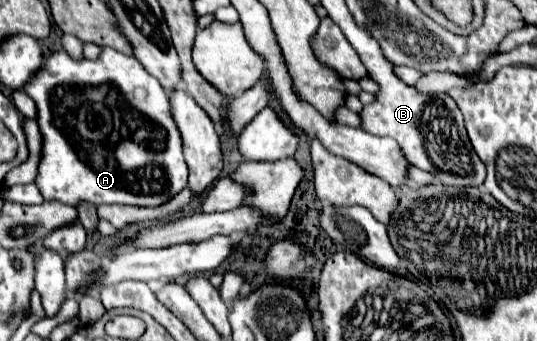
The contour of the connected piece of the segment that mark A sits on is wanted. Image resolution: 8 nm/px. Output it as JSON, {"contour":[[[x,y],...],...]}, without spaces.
{"contour":[[[104,47],[102,53],[98,55],[98,59],[76,61],[66,51],[58,51],[58,53],[50,55],[46,59],[46,65],[42,67],[42,71],[38,71],[30,79],[30,83],[24,87],[24,91],[36,103],[38,125],[40,125],[40,131],[42,131],[42,137],[44,137],[44,153],[42,153],[38,177],[34,181],[36,187],[40,189],[40,193],[44,195],[44,199],[60,201],[60,203],[72,205],[72,207],[78,207],[80,203],[90,203],[90,205],[120,203],[120,205],[134,205],[134,207],[158,207],[158,205],[168,203],[174,195],[178,195],[186,187],[188,167],[186,167],[184,155],[182,155],[182,137],[180,137],[180,131],[178,131],[176,121],[172,117],[170,95],[160,87],[160,83],[156,83],[156,79],[152,79],[152,75],[148,75],[148,71],[144,71],[144,67],[140,67],[140,61],[136,57],[120,55],[118,51],[112,51],[110,47]]]}

